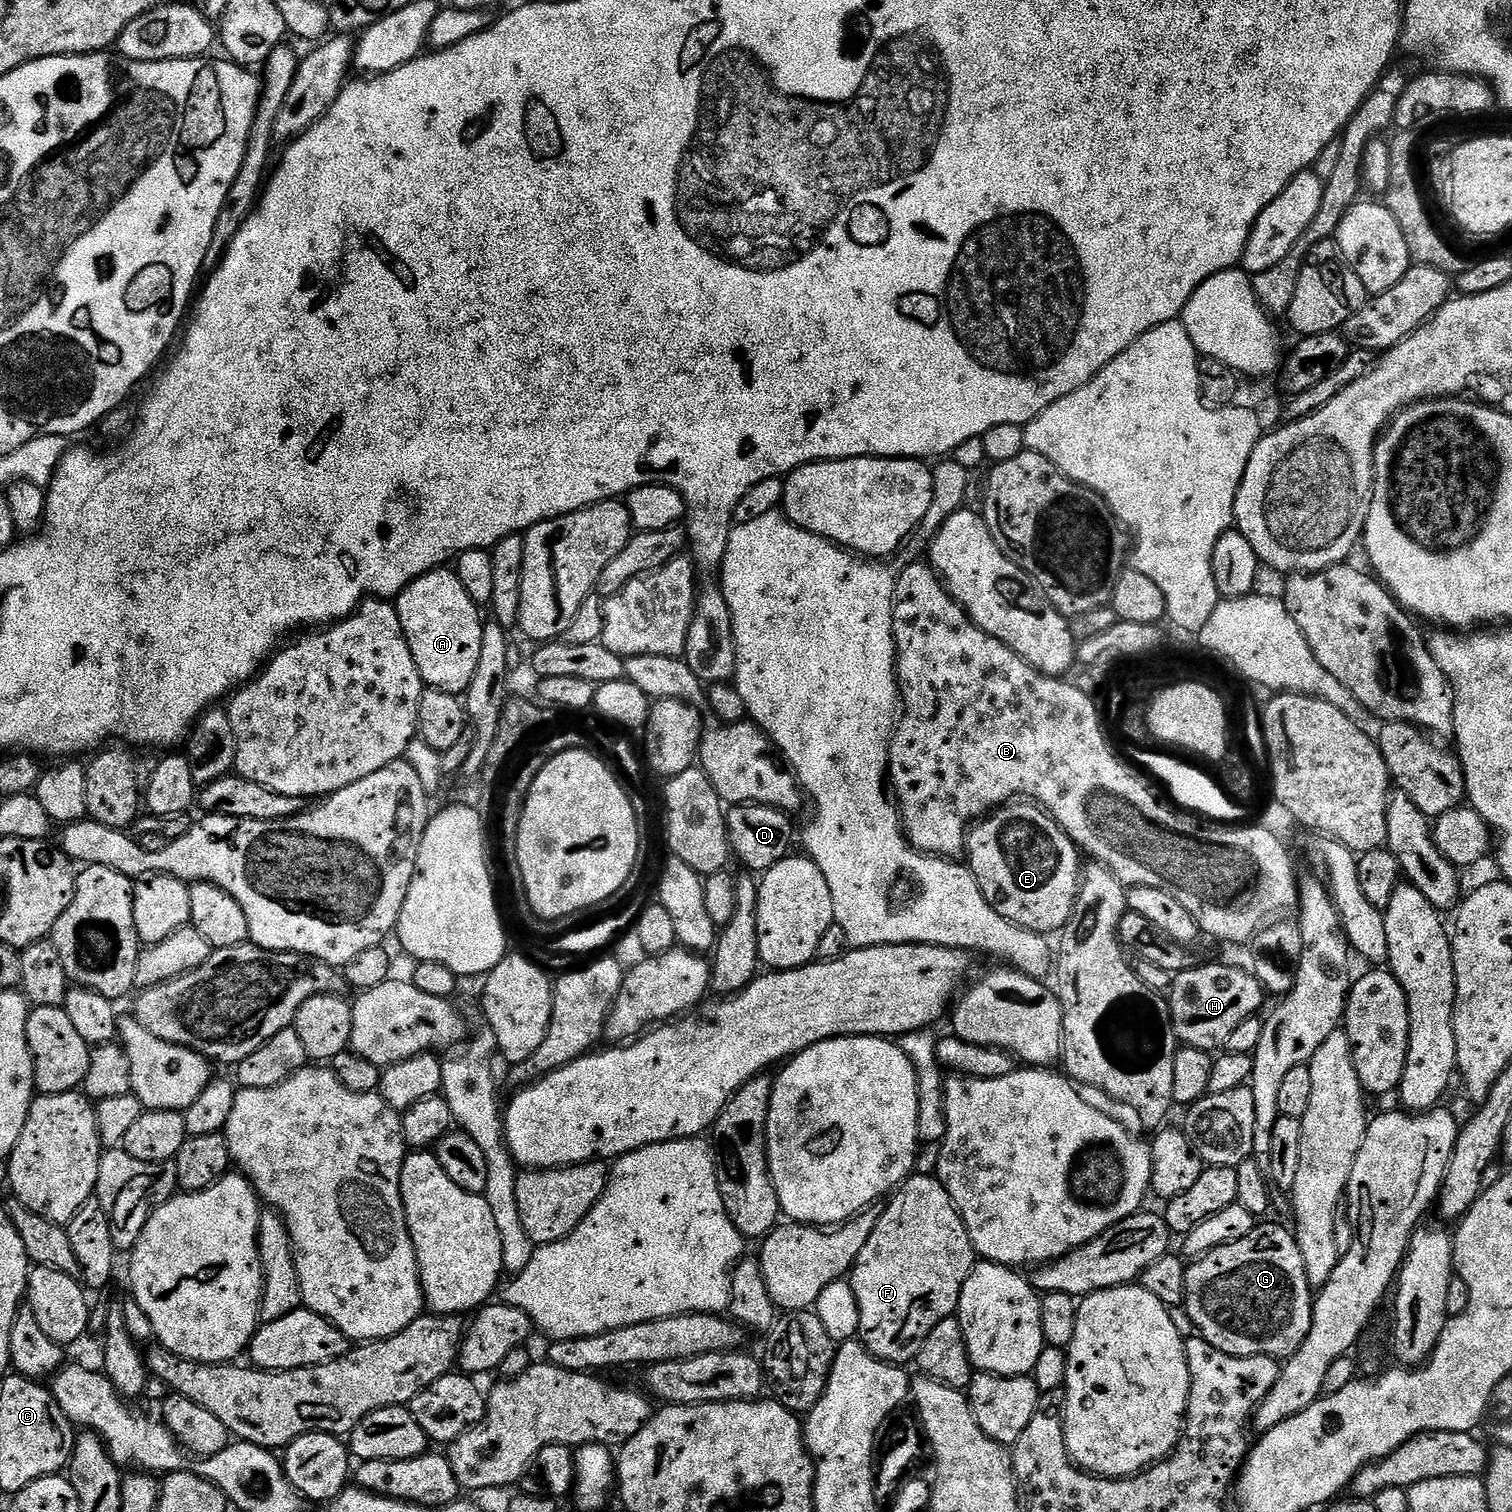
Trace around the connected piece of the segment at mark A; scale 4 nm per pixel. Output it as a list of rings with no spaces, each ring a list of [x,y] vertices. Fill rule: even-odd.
[[[441,566],[422,574],[410,582],[395,597],[396,613],[402,622],[414,666],[429,689],[448,692],[452,696],[464,694],[478,664],[482,649],[485,621],[480,620],[481,609],[466,594],[466,586],[458,582],[455,571]]]

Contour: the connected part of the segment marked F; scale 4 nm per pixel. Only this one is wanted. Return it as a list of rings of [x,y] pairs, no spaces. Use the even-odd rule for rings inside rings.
[[[935,1175],[909,1176],[883,1205],[878,1226],[874,1226],[874,1234],[870,1234],[850,1273],[850,1283],[858,1302],[858,1339],[864,1349],[887,1364],[904,1366],[907,1360],[908,1363],[915,1361],[922,1342],[926,1342],[926,1334],[959,1309],[962,1286],[977,1260],[970,1234],[942,1182]]]

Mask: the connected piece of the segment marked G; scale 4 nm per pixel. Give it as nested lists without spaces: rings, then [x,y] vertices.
[[[1257,1223],[1246,1238],[1218,1246],[1205,1256],[1197,1256],[1186,1267],[1186,1294],[1183,1307],[1190,1314],[1192,1327],[1210,1346],[1231,1356],[1293,1356],[1306,1342],[1312,1325],[1314,1289],[1306,1278],[1296,1237],[1280,1224]]]

